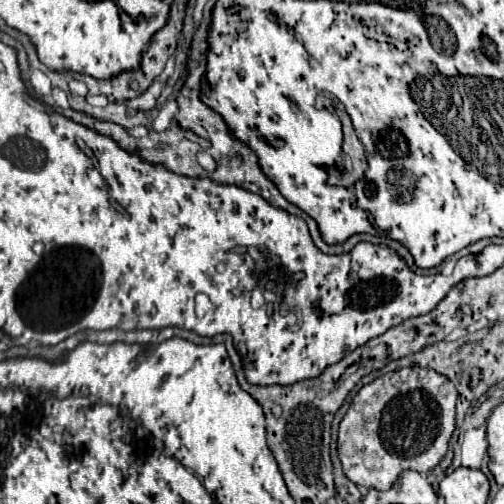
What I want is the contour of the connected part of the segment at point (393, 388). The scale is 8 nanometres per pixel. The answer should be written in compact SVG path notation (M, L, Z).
M403 367L381 375L373 383L365 385L353 399L347 415L339 425L337 455L343 463L345 475L355 485L365 485L373 489L389 489L397 477L413 469L417 473L429 473L447 453L447 443L455 431L455 399L457 389L443 375L423 369L423 367Z

